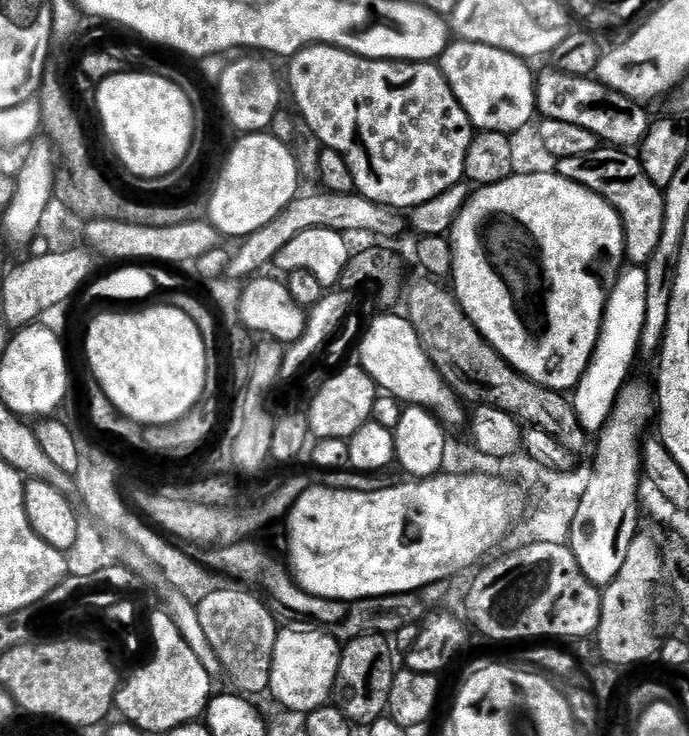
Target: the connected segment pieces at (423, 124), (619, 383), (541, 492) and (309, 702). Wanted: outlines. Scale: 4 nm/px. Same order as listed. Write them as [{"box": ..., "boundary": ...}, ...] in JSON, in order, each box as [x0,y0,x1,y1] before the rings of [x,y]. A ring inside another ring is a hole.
[{"box":[287,44,474,210],"boundary":[[[311,44],[290,57],[287,64],[288,84],[292,87],[292,96],[296,99],[297,106],[300,107],[299,115],[310,124],[324,148],[337,151],[345,159],[356,183],[355,191],[359,195],[370,198],[370,202],[378,202],[387,208],[411,210],[422,202],[430,202],[430,198],[438,198],[438,194],[450,190],[450,186],[461,183],[465,179],[467,152],[474,137],[474,127],[466,110],[462,110],[458,98],[454,96],[454,90],[450,90],[450,82],[446,82],[442,70],[435,63],[411,60],[367,60],[365,56],[356,56],[352,52],[329,44]]]},{"box":[574,266,648,434],"boundary":[[[628,266],[621,271],[620,277],[616,279],[616,285],[608,293],[608,304],[604,307],[604,321],[600,327],[596,349],[590,358],[590,366],[586,374],[582,374],[580,383],[574,389],[577,418],[588,434],[599,433],[604,428],[624,384],[633,375],[632,363],[636,360],[636,352],[641,351],[640,339],[646,322],[647,282],[648,273],[643,267]]]},{"box":[508,454,591,548],"boundary":[[[527,454],[515,455],[509,459],[508,466],[514,477],[530,482],[534,492],[533,509],[524,520],[519,519],[513,525],[510,533],[510,540],[513,540],[511,543],[519,548],[542,542],[567,543],[571,539],[574,518],[577,517],[581,500],[590,486],[591,473],[584,468],[577,468],[573,472],[549,469]]]},{"box":[269,628,343,716],"boundary":[[[322,628],[277,631],[269,693],[283,708],[309,716],[333,697],[343,645],[331,631]]]}]

